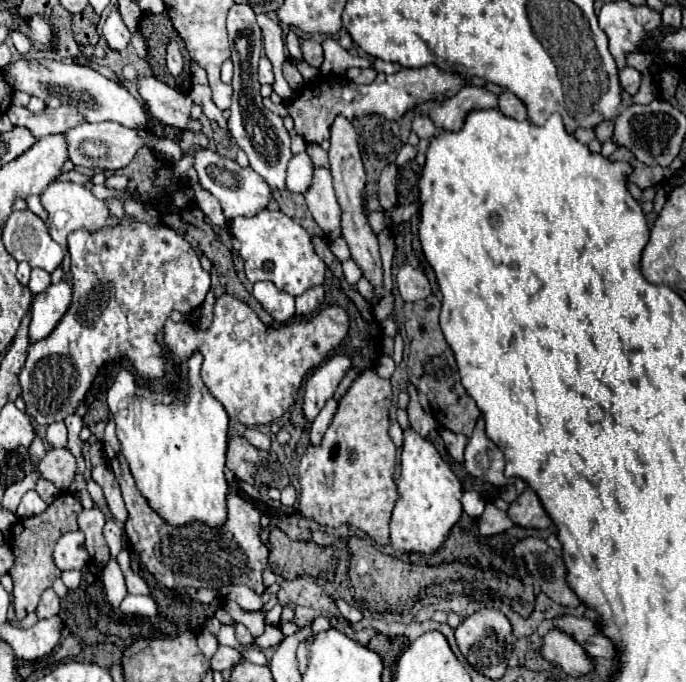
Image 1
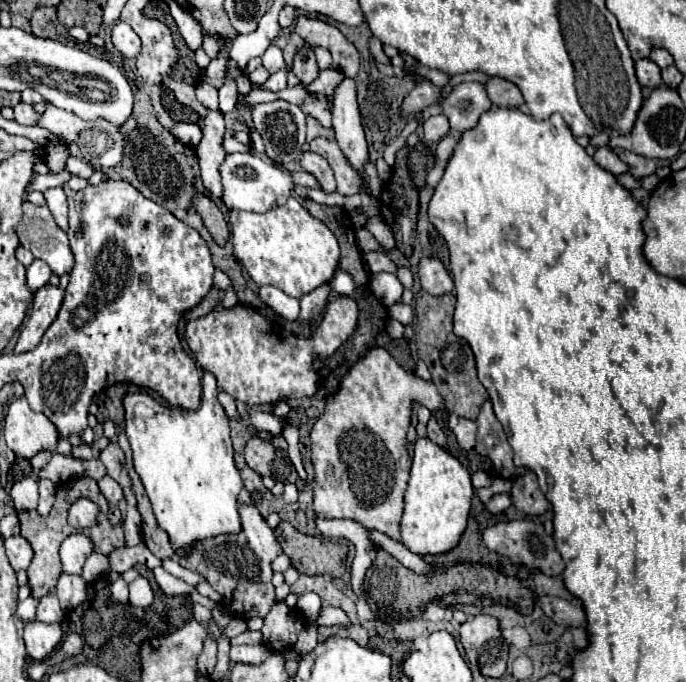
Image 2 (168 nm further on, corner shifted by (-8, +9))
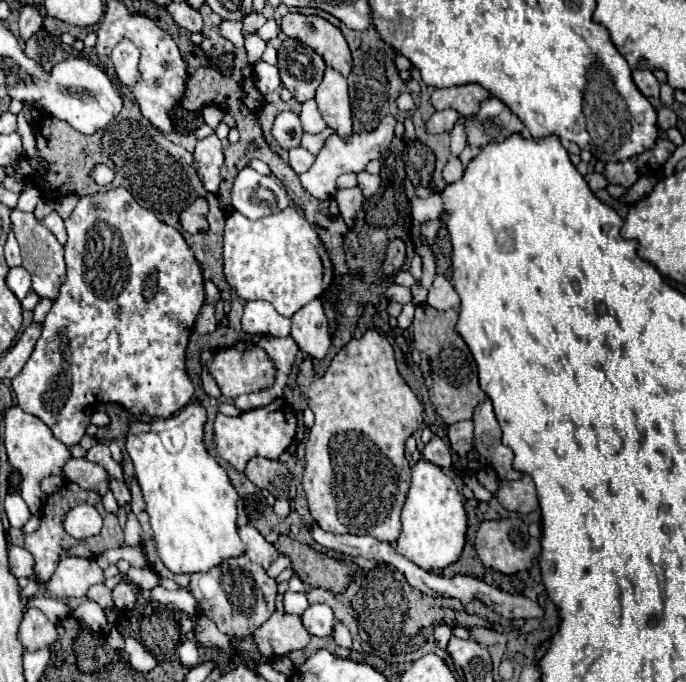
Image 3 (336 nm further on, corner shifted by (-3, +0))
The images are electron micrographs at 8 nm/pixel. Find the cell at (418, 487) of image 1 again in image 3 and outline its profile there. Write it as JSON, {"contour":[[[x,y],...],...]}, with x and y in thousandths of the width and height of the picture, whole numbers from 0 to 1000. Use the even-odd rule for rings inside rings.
{"contour":[[[611,674],[599,689],[599,716],[585,751],[587,777],[576,795],[576,806],[617,836],[652,833],[655,827],[669,821],[678,801],[681,757],[675,730],[663,707],[652,695],[646,695],[640,683],[622,674]]]}

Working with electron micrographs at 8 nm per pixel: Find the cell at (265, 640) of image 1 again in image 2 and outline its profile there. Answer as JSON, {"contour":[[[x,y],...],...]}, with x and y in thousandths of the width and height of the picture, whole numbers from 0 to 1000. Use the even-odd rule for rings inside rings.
{"contour":[[[414,881],[399,884],[394,899],[385,905],[385,946],[394,955],[420,955],[429,949],[434,928],[446,919],[446,911],[431,893],[423,893]]]}

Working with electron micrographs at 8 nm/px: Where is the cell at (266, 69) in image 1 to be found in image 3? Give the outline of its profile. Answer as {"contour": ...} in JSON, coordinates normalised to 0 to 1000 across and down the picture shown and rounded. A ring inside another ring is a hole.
{"contour":[[[375,91],[369,97],[369,109],[372,109],[372,126],[383,141],[401,135],[410,126],[404,97],[395,97],[395,94],[386,94],[386,91]]]}

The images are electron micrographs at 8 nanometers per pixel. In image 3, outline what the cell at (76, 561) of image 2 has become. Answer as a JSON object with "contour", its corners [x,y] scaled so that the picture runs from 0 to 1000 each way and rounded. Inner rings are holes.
{"contour":[[[98,815],[86,824],[74,850],[63,856],[63,865],[86,880],[112,880],[144,853],[153,853],[153,845],[138,821]]]}

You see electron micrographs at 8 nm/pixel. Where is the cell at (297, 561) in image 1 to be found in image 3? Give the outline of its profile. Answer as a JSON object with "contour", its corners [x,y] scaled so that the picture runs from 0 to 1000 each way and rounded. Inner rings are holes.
{"contour":[[[407,786],[401,804],[424,818],[427,836],[445,856],[480,865],[485,871],[503,868],[520,839],[517,824],[500,824],[477,812],[465,812],[453,801],[436,798],[421,786]]]}

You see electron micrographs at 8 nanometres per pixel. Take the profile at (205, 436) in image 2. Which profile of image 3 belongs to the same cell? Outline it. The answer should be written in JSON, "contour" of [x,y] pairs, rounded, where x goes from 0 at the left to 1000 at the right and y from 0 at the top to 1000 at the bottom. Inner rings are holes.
{"contour":[[[278,589],[261,607],[226,619],[194,619],[185,636],[185,663],[197,680],[197,698],[208,718],[214,754],[229,795],[229,809],[241,833],[252,842],[305,839],[322,824],[357,812],[360,801],[345,783],[345,721],[337,713],[331,692],[308,672],[296,654],[299,601],[290,589]]]}

